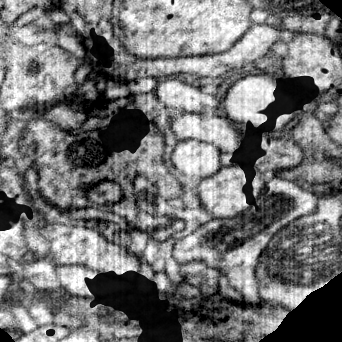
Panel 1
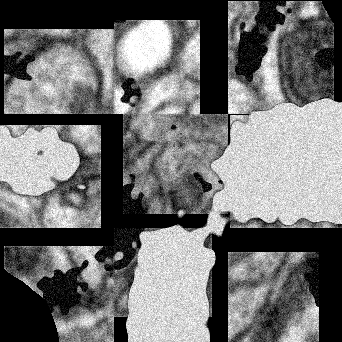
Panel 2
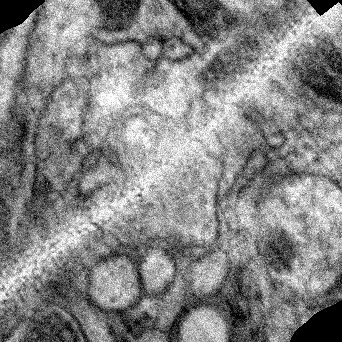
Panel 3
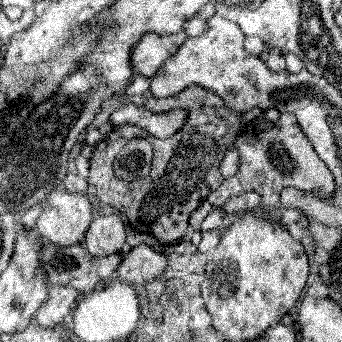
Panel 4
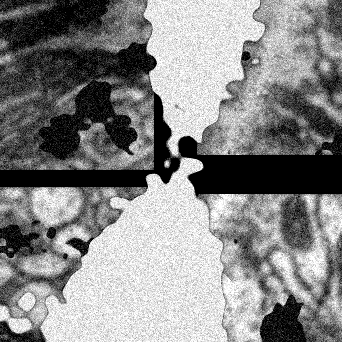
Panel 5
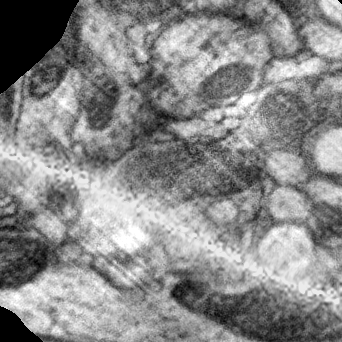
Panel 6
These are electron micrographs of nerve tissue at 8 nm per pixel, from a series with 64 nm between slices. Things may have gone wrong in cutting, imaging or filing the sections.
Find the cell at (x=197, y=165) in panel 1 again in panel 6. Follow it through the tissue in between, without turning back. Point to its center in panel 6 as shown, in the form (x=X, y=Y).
(x=285, y=204)

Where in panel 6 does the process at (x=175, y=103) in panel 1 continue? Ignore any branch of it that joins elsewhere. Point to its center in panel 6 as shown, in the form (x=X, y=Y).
(x=284, y=166)

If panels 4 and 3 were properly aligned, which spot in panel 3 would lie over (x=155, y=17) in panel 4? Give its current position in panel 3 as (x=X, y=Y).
(x=58, y=81)

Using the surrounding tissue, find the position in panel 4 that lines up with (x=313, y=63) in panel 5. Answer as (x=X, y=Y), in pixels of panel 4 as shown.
(x=240, y=50)

